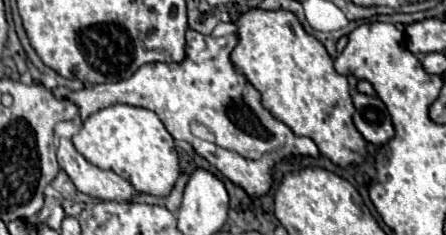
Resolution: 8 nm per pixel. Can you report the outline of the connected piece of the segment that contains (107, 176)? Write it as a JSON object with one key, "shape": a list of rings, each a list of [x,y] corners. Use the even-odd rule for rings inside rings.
{"shape":[[[59,140],[57,150],[59,166],[67,172],[79,192],[89,194],[99,200],[127,202],[135,194],[129,180],[113,174],[113,170],[101,170],[87,162],[73,146],[71,140]]]}

